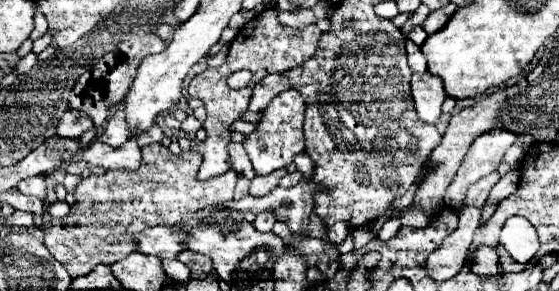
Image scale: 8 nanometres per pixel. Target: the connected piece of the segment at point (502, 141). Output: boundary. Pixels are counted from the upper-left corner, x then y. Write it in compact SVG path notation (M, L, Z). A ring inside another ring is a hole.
M489 130L489 134L477 136L465 154L453 182L445 190L445 204L461 208L467 188L489 172L497 170L505 150L513 144L513 140L515 134L509 130Z

